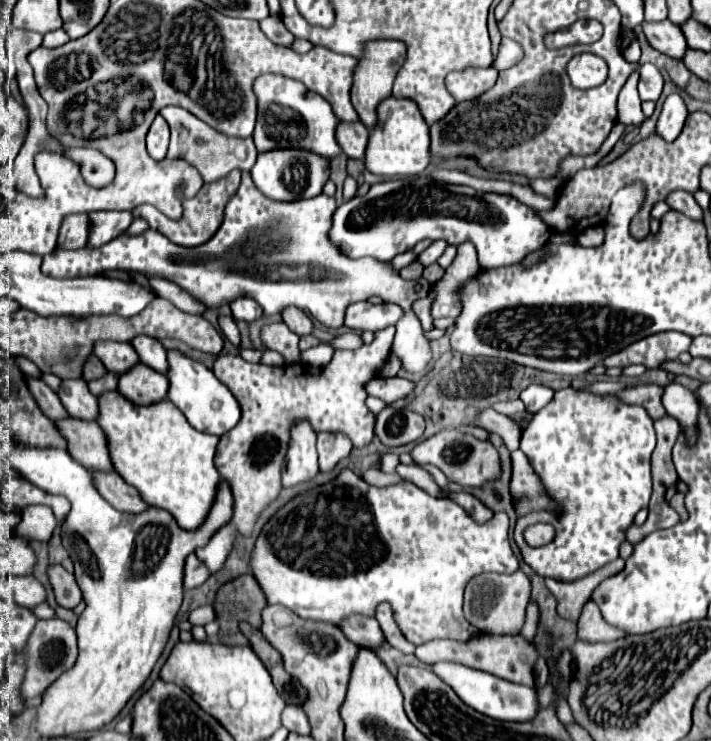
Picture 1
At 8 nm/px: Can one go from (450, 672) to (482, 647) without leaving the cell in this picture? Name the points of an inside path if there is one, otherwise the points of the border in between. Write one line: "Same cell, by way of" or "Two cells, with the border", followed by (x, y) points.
Two cells, with the border (430, 667), (439, 662), (457, 663), (472, 669), (491, 673), (496, 677), (506, 679), (506, 681), (513, 681), (517, 684), (535, 688)

